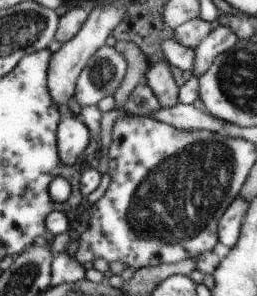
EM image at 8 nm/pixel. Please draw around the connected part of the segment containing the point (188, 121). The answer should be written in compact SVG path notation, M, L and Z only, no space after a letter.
M178 102L170 108L159 108L149 115L151 119L175 126L182 130L209 130L222 132L226 121L209 114L200 104L182 104Z

